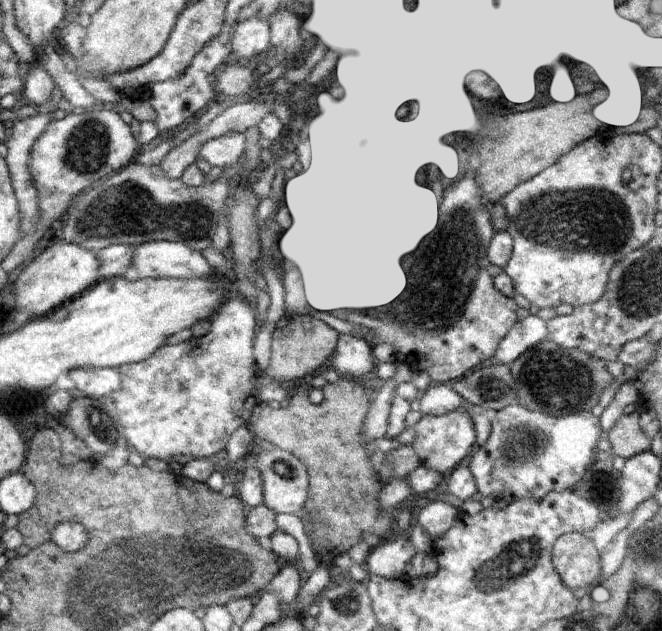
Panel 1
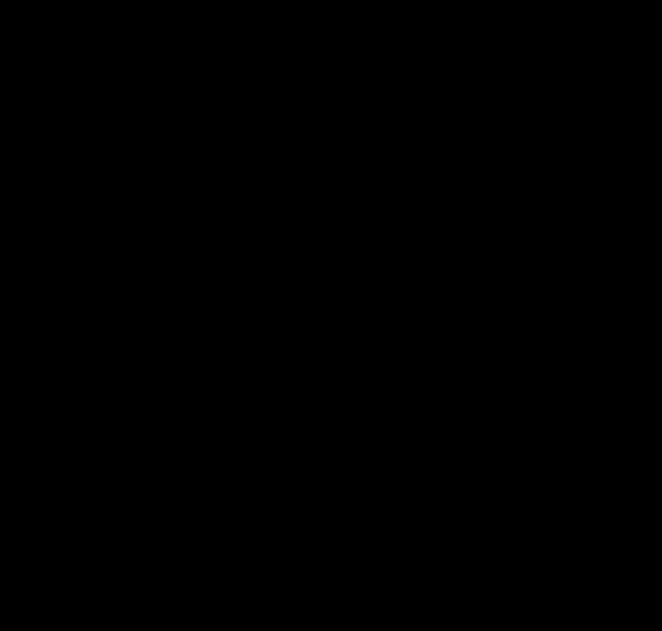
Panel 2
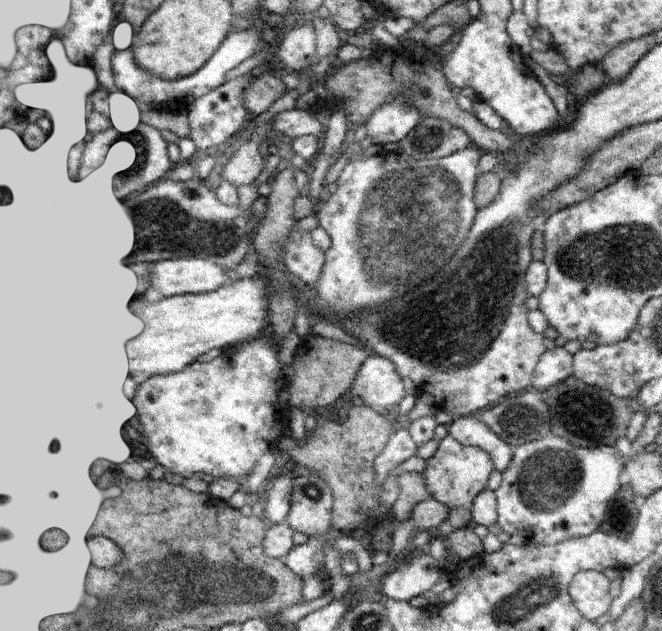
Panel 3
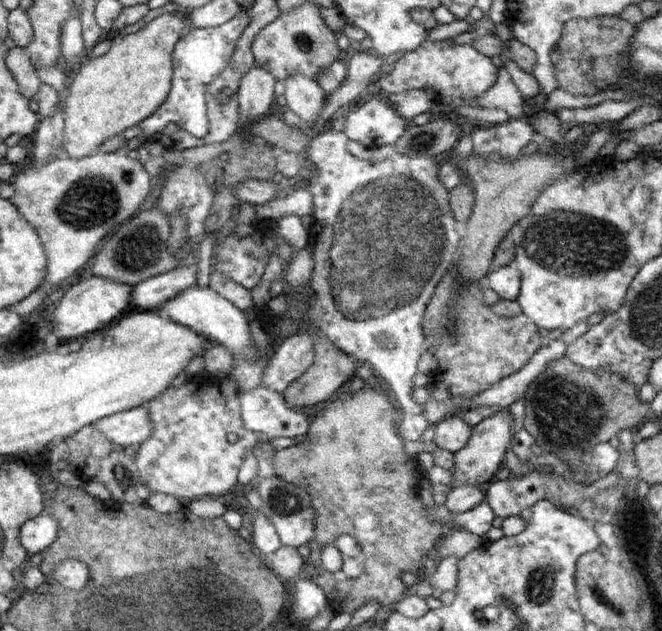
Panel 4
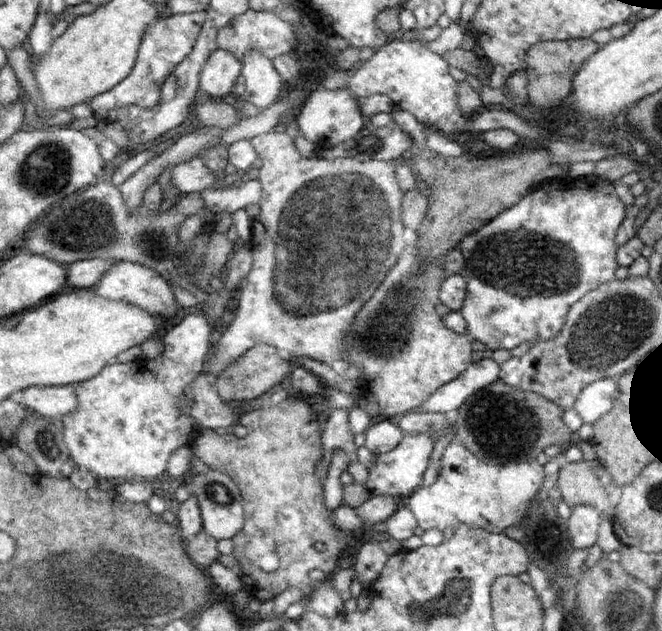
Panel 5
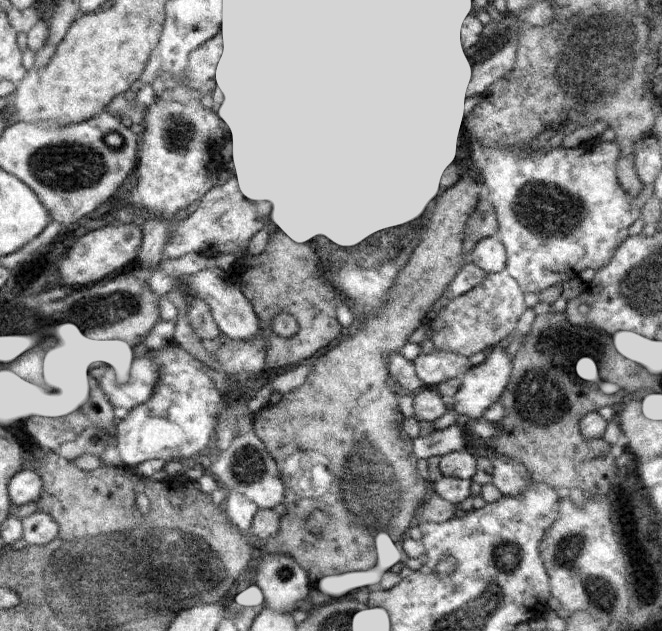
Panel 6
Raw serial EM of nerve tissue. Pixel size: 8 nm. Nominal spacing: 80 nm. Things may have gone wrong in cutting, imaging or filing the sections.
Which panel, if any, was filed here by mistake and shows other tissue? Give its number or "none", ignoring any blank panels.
none

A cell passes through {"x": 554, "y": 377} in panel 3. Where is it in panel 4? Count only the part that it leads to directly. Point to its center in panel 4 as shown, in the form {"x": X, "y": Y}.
{"x": 502, "y": 396}

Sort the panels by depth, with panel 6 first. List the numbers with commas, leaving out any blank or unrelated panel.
6, 4, 5, 1, 3

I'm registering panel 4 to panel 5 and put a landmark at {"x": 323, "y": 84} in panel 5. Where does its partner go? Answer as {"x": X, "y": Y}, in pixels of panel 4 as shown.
{"x": 363, "y": 86}

